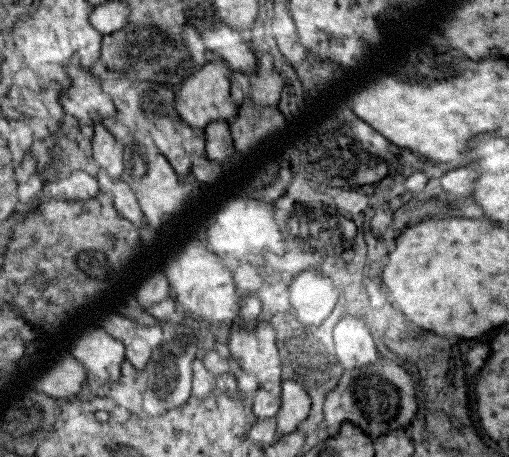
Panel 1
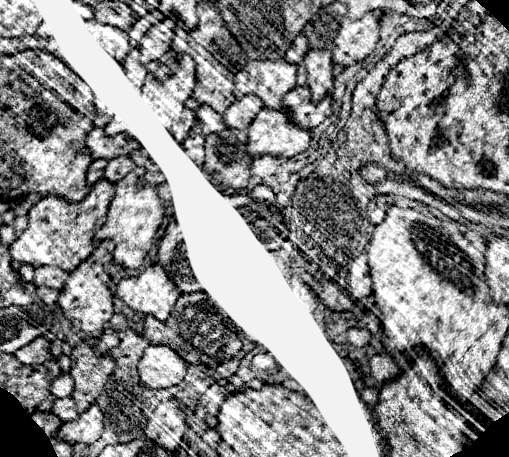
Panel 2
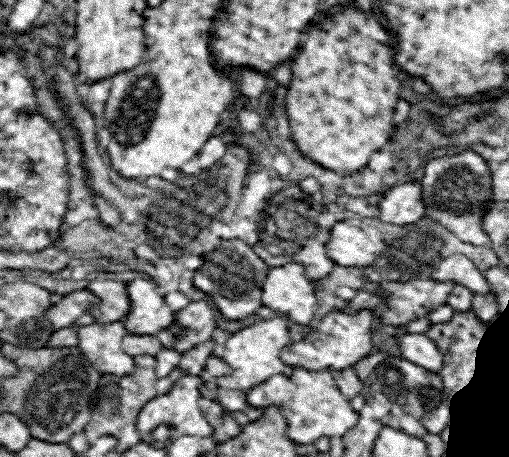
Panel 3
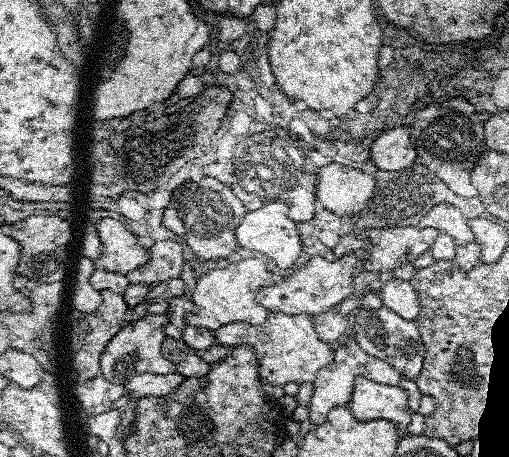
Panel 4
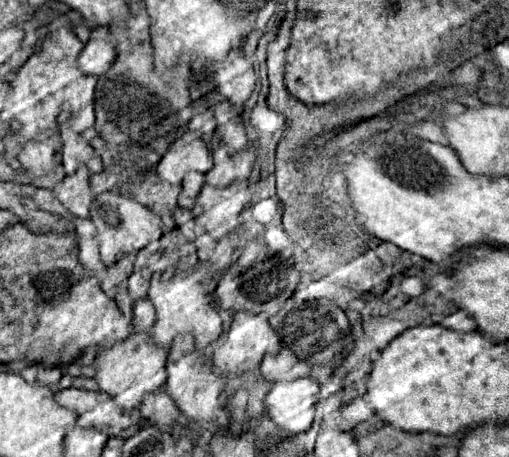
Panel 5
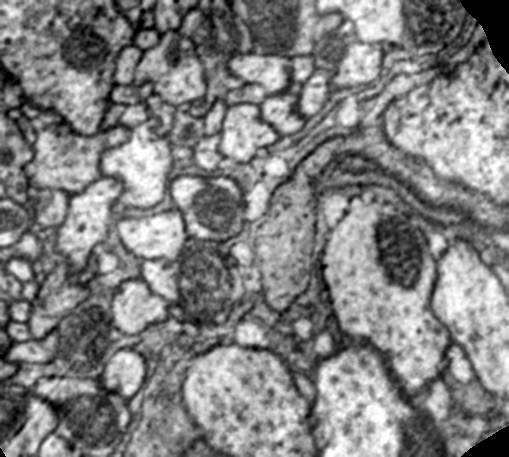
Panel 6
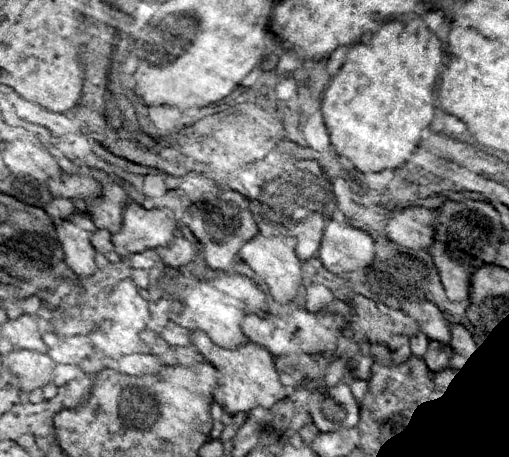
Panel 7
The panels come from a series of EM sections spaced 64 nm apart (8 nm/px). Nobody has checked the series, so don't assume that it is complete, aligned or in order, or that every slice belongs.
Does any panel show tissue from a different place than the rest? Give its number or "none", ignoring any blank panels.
none

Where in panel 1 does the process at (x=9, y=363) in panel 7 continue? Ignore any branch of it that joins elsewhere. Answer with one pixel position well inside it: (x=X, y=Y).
(x=40, y=99)

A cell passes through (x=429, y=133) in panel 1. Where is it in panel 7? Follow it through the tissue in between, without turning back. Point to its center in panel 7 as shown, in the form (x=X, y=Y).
(x=196, y=49)

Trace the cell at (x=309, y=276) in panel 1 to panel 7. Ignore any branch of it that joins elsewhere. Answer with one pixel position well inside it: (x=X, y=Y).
(x=345, y=248)

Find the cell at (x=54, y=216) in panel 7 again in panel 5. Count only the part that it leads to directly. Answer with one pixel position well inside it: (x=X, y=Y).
(x=201, y=122)

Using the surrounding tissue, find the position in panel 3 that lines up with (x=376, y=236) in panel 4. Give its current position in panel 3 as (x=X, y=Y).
(x=395, y=292)

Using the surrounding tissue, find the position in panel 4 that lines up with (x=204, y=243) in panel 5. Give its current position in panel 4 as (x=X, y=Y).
(x=164, y=271)

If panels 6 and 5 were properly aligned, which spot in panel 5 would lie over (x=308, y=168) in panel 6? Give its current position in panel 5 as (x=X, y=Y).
(x=286, y=185)

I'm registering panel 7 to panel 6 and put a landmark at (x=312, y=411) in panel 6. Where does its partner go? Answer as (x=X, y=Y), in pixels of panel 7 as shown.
(x=357, y=40)

